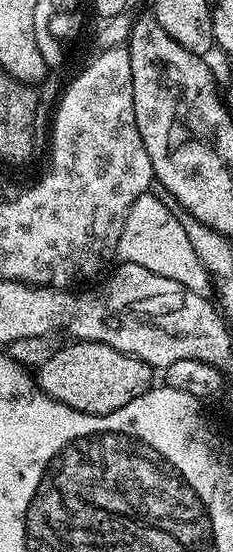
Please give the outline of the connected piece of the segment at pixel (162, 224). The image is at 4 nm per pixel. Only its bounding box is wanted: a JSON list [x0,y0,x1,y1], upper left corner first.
[116,194,208,292]

